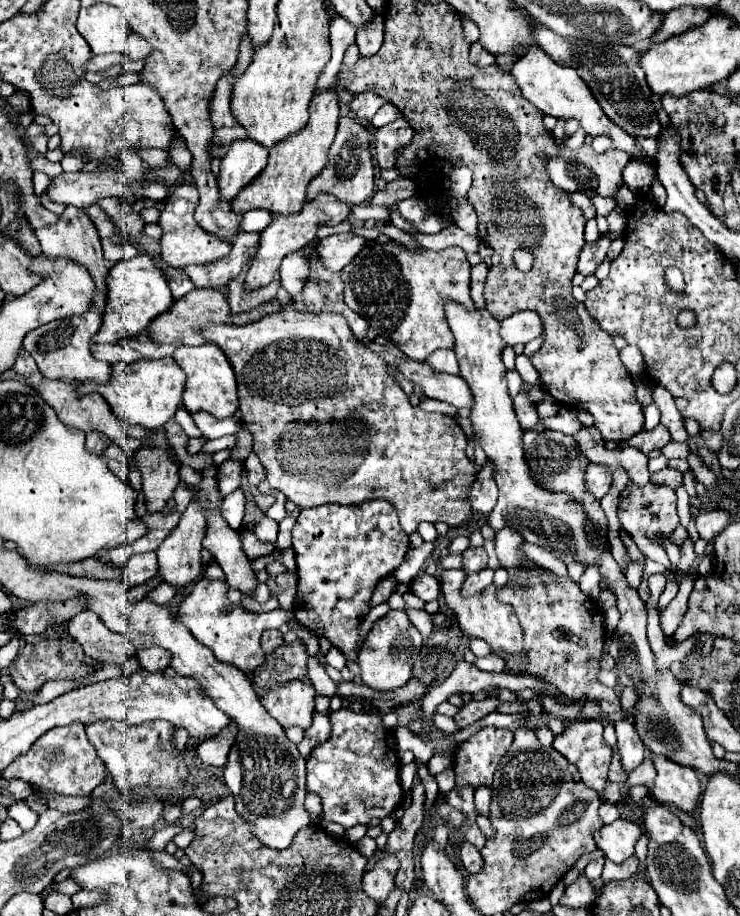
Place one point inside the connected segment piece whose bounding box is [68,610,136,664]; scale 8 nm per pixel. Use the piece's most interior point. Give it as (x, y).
(98, 642)

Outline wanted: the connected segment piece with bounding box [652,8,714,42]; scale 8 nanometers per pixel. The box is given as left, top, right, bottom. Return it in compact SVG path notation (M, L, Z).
M680 8L674 12L668 12L664 18L664 24L660 28L660 32L654 36L652 42L662 42L674 34L686 32L690 28L698 28L700 24L704 24L706 18L710 18L714 12L710 8Z

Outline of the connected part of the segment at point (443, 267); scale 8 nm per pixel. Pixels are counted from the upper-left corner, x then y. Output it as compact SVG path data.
M388 240L384 244L362 248L362 252L346 268L342 268L340 274L346 284L346 304L354 312L358 312L376 330L378 336L394 342L412 360L426 360L428 354L432 354L438 348L454 348L454 336L444 316L446 300L456 300L466 308L474 308L470 300L470 264L466 260L466 252L458 246L440 252L428 248L414 252L396 240Z

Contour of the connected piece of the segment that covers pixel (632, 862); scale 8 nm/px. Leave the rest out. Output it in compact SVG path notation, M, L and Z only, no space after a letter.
M630 856L630 860L626 860L626 864L614 864L612 860L606 860L602 880L626 880L626 878L634 876L636 870L638 870L636 856Z

